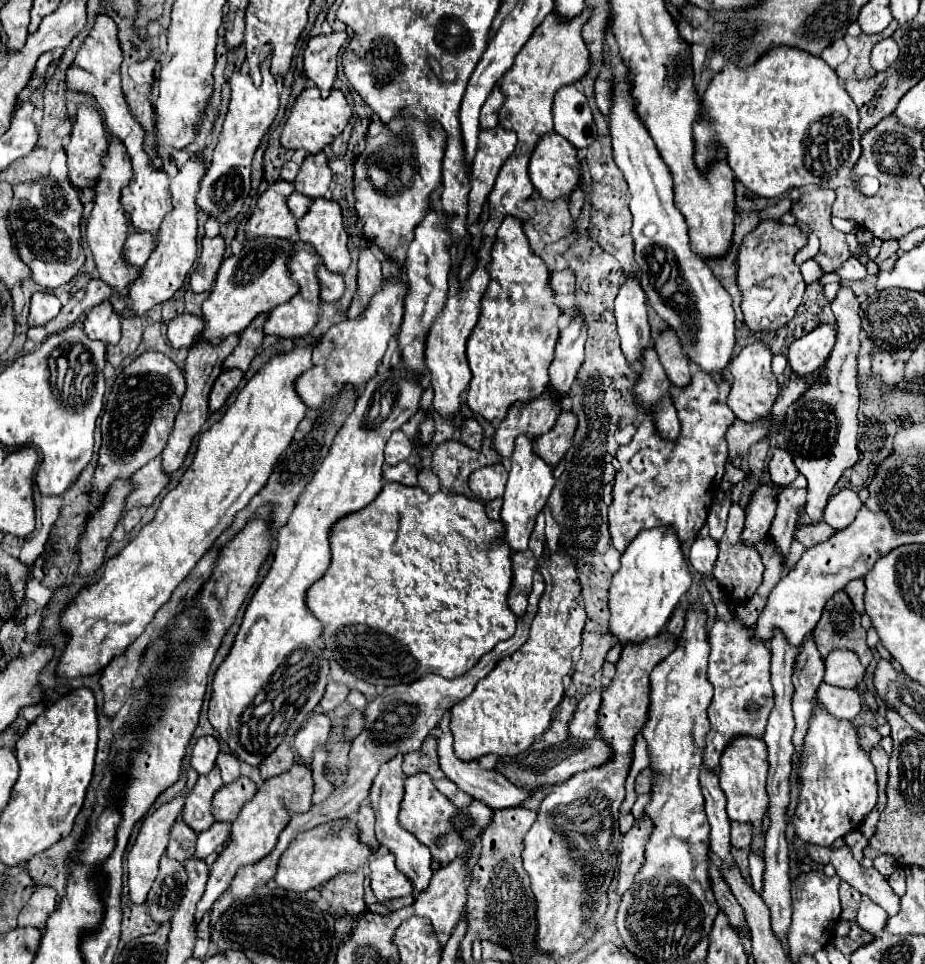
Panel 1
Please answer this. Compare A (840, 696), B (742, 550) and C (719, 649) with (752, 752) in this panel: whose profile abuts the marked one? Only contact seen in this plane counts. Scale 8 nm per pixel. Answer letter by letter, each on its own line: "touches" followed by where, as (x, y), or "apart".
A: apart
B: apart
C: touches (732, 741)

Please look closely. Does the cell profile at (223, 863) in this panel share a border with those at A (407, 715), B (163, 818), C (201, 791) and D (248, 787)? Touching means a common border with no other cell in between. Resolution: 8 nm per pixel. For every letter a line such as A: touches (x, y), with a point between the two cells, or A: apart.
A: touches (263, 857)
B: apart
C: apart
D: touches (243, 805)

